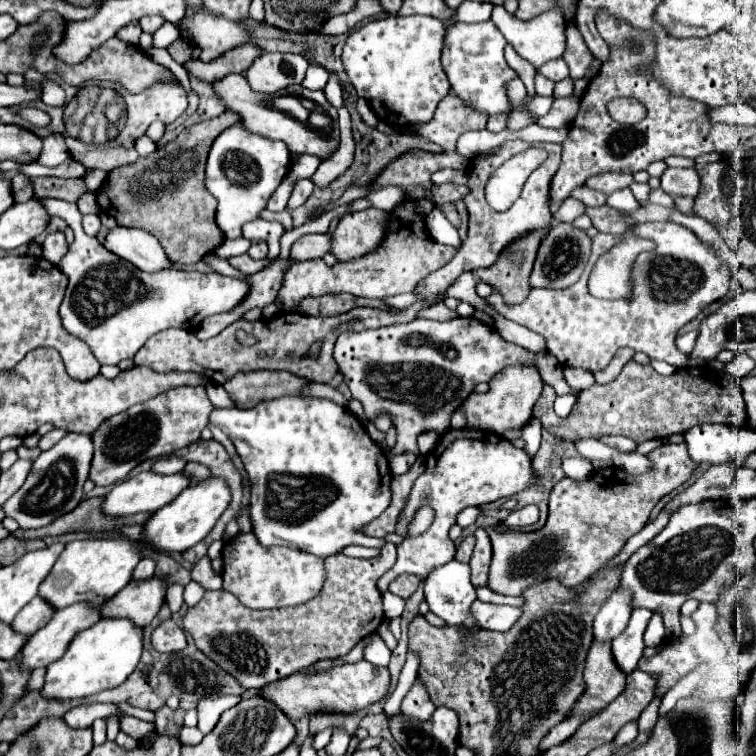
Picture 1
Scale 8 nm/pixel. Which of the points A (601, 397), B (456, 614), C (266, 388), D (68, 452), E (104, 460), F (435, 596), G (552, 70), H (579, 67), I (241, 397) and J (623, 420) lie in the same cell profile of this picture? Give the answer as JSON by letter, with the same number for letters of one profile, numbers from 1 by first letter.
{"A":1,"B":2,"C":3,"D":4,"E":5,"F":2,"G":6,"H":7,"I":3,"J":1}

